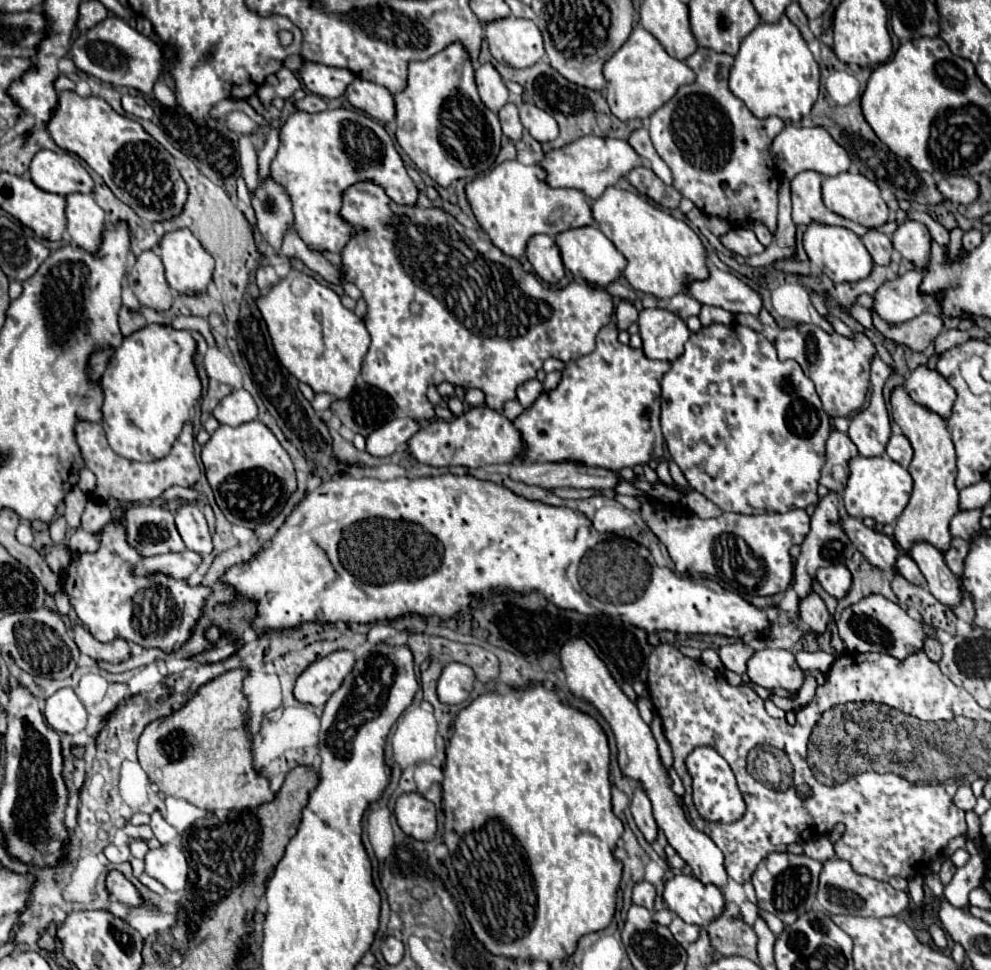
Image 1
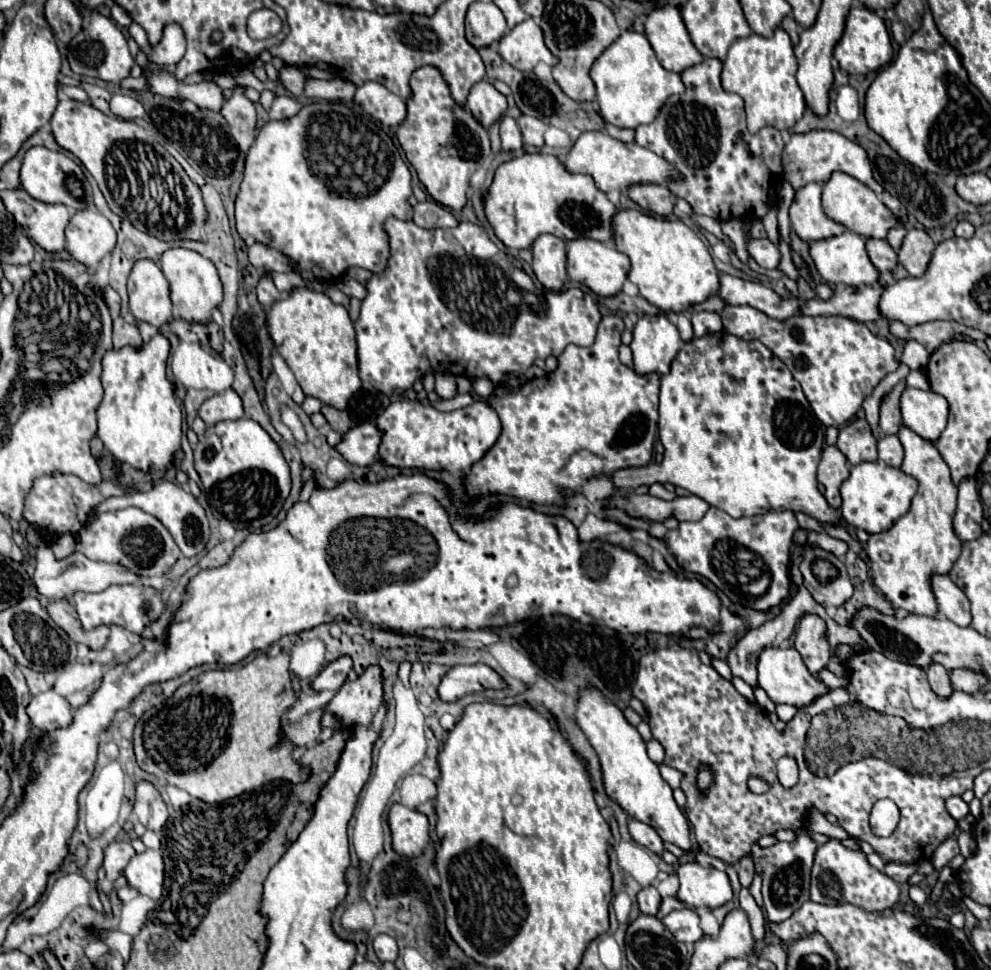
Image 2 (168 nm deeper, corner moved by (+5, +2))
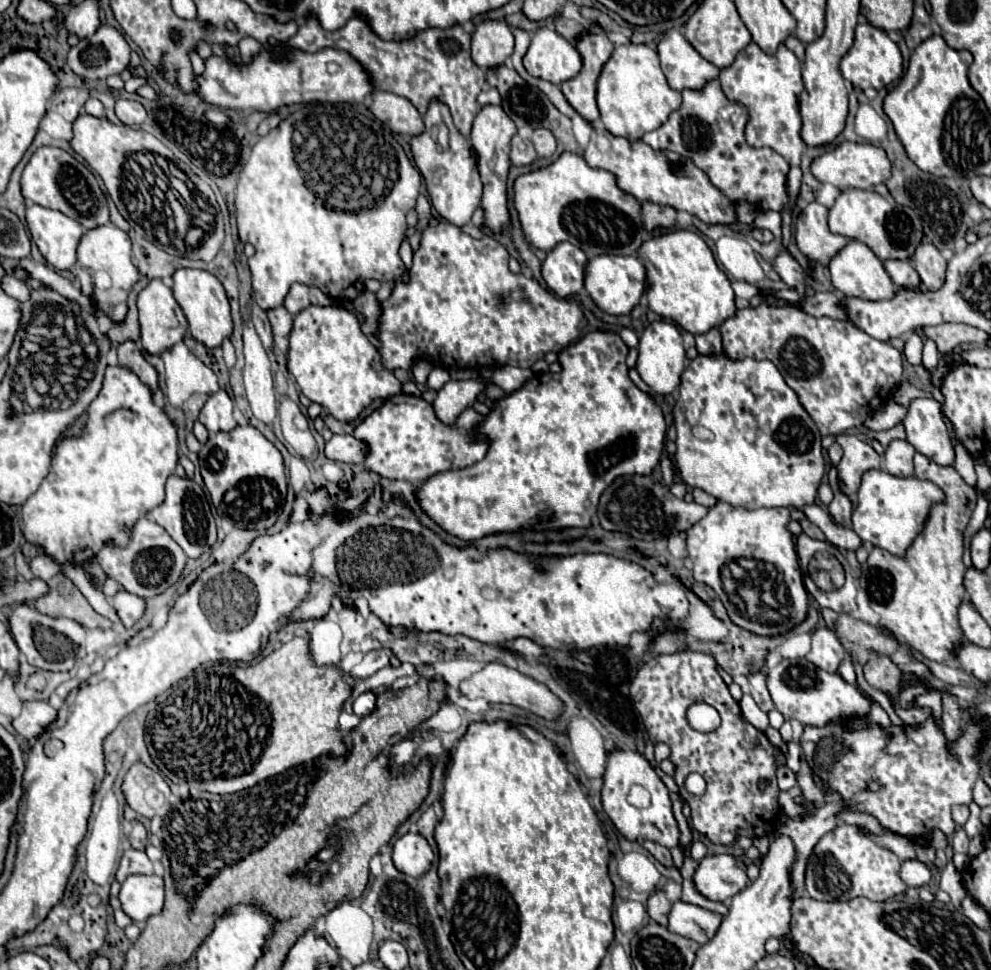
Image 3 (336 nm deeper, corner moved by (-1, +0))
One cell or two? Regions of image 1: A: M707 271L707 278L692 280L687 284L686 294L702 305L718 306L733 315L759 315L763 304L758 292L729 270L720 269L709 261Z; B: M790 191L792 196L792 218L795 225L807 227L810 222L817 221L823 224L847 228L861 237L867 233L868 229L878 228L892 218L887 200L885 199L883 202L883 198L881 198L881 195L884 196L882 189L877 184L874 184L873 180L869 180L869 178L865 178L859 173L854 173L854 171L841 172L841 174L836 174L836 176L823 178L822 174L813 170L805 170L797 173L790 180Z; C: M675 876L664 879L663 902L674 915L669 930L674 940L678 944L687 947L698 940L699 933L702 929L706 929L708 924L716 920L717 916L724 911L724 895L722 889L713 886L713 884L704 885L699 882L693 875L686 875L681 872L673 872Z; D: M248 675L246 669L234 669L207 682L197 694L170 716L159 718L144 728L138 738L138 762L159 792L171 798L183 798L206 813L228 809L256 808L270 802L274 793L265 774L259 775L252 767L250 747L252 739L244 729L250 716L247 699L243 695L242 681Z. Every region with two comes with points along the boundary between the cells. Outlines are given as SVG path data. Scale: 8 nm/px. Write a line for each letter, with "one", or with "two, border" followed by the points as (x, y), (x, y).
A: one
B: two, border (823, 178), (820, 189), (822, 202), (832, 211), (861, 223), (867, 229)
C: two, border (674, 916), (677, 915), (685, 921), (694, 923), (702, 928)
D: one

